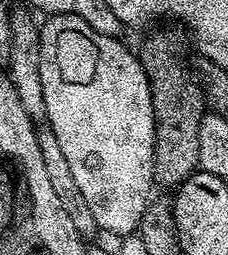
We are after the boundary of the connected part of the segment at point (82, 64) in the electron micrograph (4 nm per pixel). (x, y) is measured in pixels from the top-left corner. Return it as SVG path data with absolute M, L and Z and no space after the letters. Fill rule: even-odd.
M50 16L47 24L41 25L40 36L40 79L43 86L44 106L46 107L45 123L56 134L56 142L60 142L60 150L64 154L68 166L72 166L72 178L76 178L76 186L80 186L80 194L84 194L84 202L88 202L88 210L92 210L92 218L99 229L115 232L118 238L126 238L137 229L140 218L144 214L146 205L152 199L150 188L154 183L154 111L152 110L152 94L150 83L144 74L142 64L133 51L129 52L117 36L100 34L92 30L88 22L79 16Z

